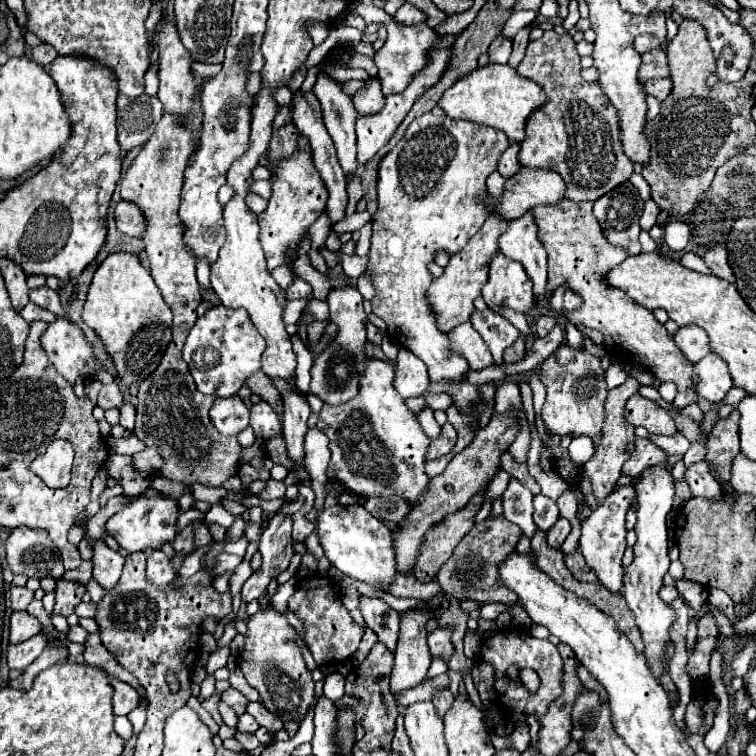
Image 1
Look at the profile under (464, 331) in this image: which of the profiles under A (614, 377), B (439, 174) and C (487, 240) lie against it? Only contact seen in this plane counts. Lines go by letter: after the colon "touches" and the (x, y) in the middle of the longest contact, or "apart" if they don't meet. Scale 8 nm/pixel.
A: apart
B: touches (458, 352)
C: touches (458, 324)

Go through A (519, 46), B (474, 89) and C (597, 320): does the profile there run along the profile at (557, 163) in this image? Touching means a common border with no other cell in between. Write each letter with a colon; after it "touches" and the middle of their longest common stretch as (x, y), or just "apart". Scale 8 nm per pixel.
A: touches (524, 54)
B: touches (535, 108)
C: touches (577, 200)

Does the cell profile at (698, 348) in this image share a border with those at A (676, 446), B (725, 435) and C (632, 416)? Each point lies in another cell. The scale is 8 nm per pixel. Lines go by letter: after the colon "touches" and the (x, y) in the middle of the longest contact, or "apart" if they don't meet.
A: apart
B: apart
C: apart

